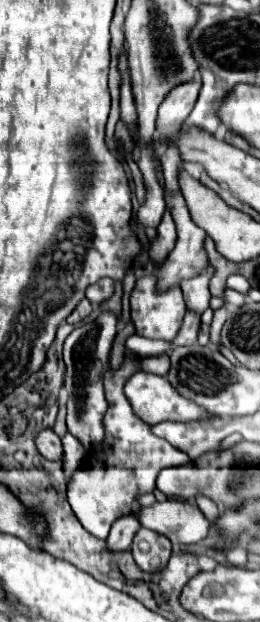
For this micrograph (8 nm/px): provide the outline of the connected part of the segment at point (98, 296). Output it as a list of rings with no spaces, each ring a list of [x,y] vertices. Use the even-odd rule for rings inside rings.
[[[104,278],[104,280],[98,280],[96,284],[88,286],[86,290],[86,298],[92,302],[92,304],[100,304],[102,300],[108,300],[114,292],[114,280],[112,278]]]

